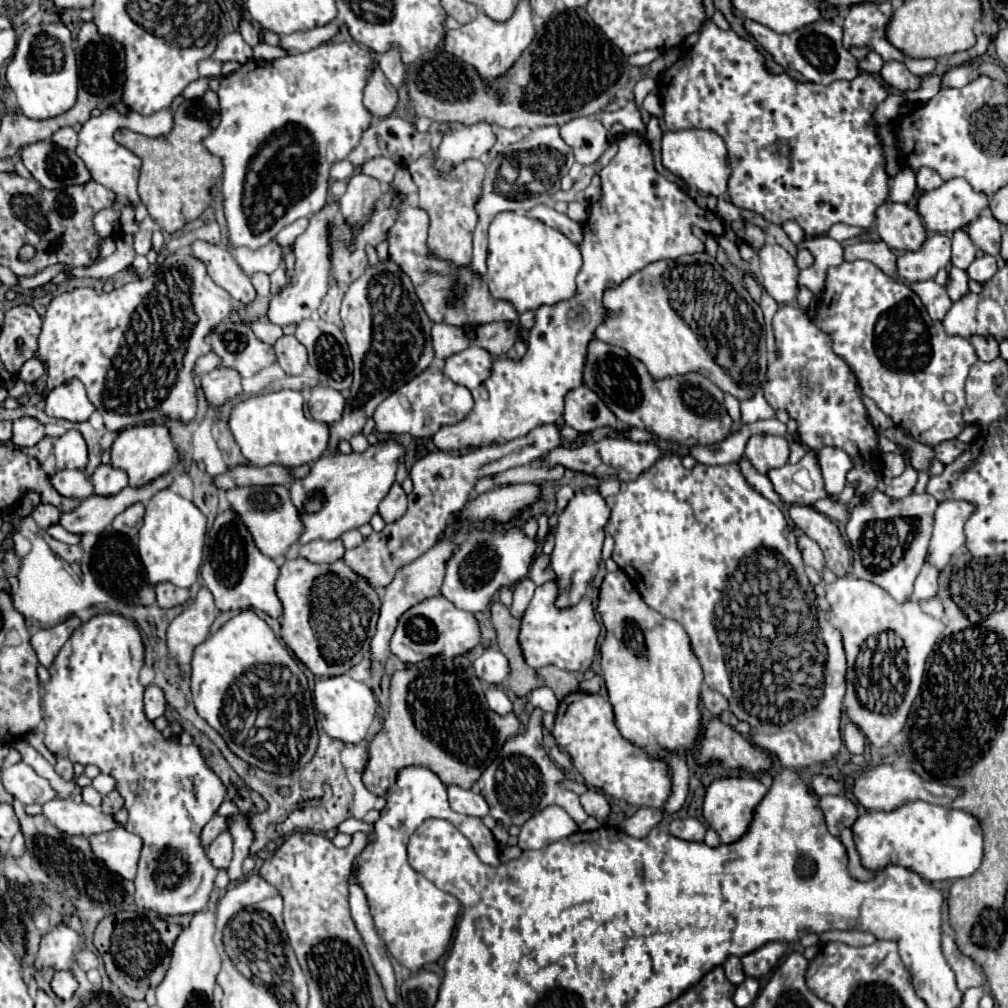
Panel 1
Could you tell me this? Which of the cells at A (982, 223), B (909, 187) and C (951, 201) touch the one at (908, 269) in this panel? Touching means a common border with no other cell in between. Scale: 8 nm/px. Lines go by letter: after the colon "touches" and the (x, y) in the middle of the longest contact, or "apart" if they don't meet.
A: apart
B: apart
C: touches (940, 233)

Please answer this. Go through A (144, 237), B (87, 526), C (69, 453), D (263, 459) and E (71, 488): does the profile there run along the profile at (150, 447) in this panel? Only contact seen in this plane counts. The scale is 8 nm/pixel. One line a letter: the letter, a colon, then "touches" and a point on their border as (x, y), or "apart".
A: apart
B: touches (156, 476)
C: apart
D: apart
E: apart

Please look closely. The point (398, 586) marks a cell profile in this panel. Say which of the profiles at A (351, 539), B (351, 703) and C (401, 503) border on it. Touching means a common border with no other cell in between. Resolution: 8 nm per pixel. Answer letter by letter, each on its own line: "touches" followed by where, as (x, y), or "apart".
A: apart
B: touches (372, 689)
C: apart

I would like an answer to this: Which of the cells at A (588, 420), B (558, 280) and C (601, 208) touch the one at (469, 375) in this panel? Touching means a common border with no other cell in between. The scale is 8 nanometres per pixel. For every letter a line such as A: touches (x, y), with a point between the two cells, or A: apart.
A: apart
B: apart
C: touches (487, 377)

